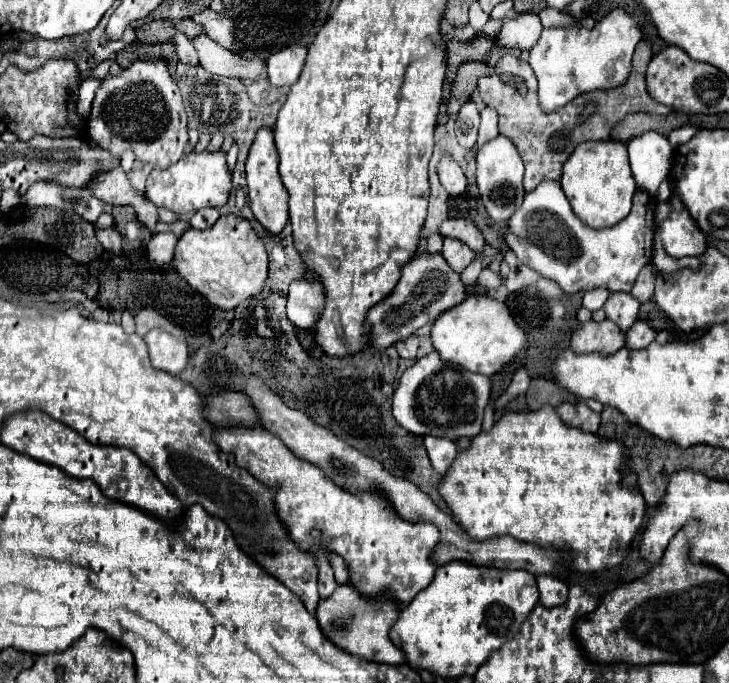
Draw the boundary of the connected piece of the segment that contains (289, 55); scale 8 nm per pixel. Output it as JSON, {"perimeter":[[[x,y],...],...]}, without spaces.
{"perimeter":[[[302,44],[288,46],[272,54],[266,62],[270,84],[292,86],[298,80],[302,66],[306,64],[306,54],[308,54],[308,46],[302,46]]]}

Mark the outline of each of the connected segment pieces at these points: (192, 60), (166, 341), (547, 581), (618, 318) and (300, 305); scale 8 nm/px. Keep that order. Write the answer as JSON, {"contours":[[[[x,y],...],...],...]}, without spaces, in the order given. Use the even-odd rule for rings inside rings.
{"contours":[[[[176,32],[170,42],[176,46],[176,54],[178,54],[178,60],[180,60],[180,62],[184,62],[184,64],[194,64],[194,66],[198,64],[194,46],[192,46],[192,42],[190,42],[182,32]]],[[[150,330],[144,336],[152,366],[170,374],[180,374],[188,364],[186,342],[176,340],[164,330]]],[[[538,576],[536,582],[538,582],[538,590],[540,590],[540,602],[546,608],[560,606],[566,602],[566,598],[568,598],[566,582],[562,582],[554,576]]],[[[614,292],[604,304],[606,318],[616,322],[624,332],[636,322],[638,308],[640,308],[640,302],[628,292]]],[[[306,278],[290,284],[286,314],[296,328],[312,328],[322,306],[324,306],[322,284]]]]}

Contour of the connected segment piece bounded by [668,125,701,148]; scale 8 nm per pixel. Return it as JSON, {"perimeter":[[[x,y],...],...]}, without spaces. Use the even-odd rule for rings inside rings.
{"perimeter":[[[685,125],[673,130],[668,135],[668,140],[673,148],[678,148],[688,142],[695,135],[695,133],[698,133],[700,130],[701,129],[698,126]],[[694,127],[696,127],[696,129]]]}

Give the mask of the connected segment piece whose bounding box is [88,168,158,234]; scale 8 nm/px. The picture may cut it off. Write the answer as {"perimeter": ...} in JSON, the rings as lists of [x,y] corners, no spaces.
{"perimeter":[[[122,168],[110,170],[100,174],[94,184],[88,186],[100,200],[108,202],[110,206],[132,206],[138,214],[138,220],[144,222],[146,227],[154,234],[158,222],[158,208],[154,202],[146,200],[146,194],[136,190],[126,172]]]}

